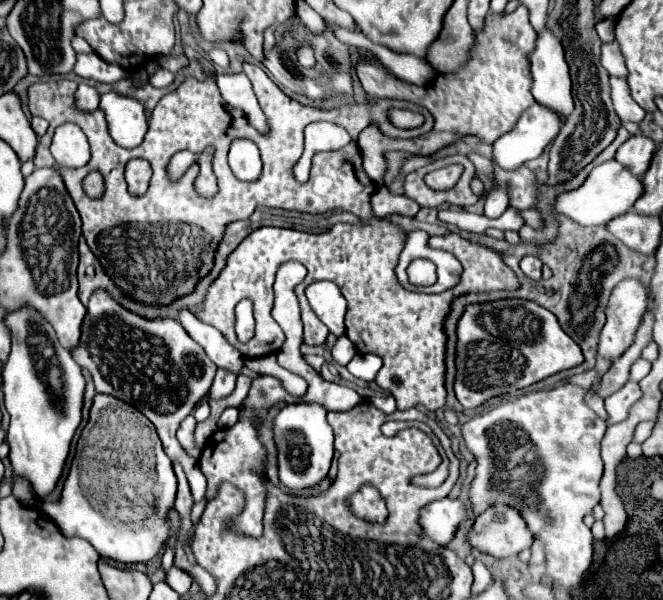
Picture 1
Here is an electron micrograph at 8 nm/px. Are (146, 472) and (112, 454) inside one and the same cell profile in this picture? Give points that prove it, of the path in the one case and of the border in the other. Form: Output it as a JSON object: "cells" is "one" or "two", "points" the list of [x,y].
{"cells":"one","points":[[132,461]]}

